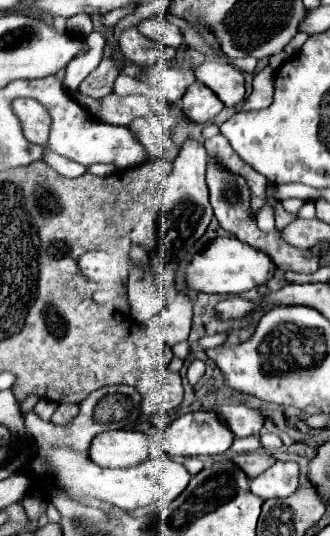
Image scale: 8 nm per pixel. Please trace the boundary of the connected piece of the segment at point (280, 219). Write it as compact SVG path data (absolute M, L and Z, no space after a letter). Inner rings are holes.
M276 204L276 228L286 228L294 218L298 218L296 214L290 214L282 208L282 204Z

